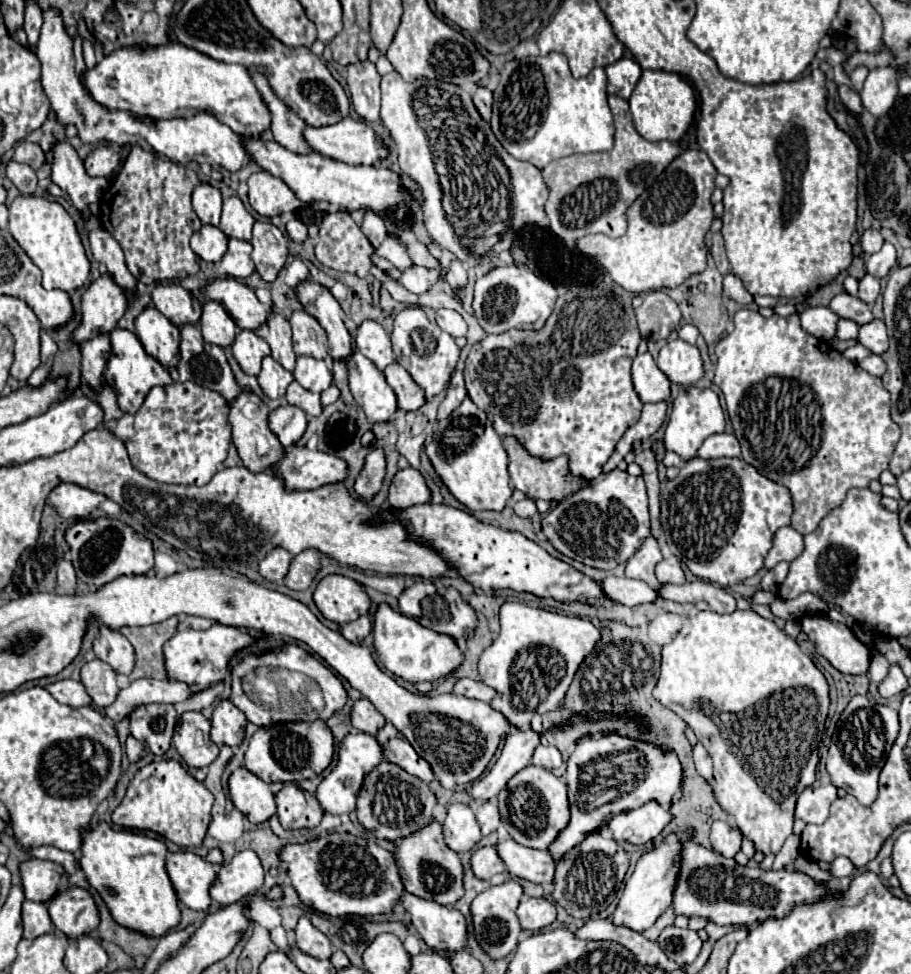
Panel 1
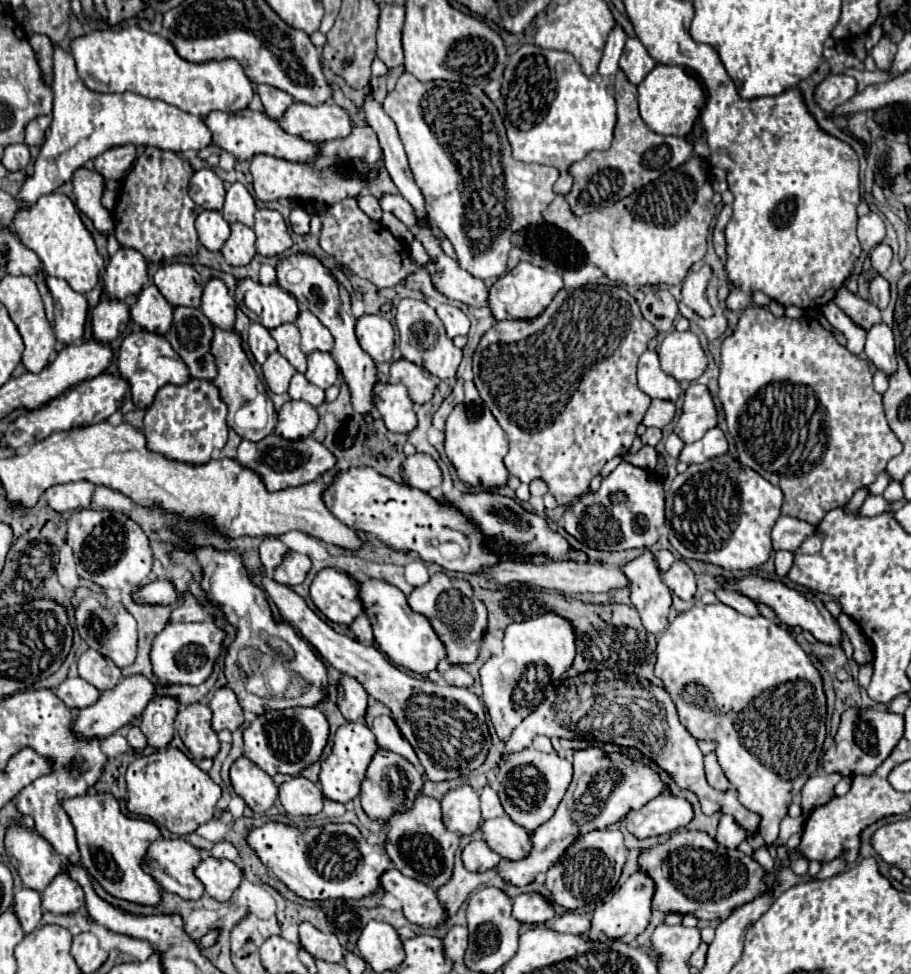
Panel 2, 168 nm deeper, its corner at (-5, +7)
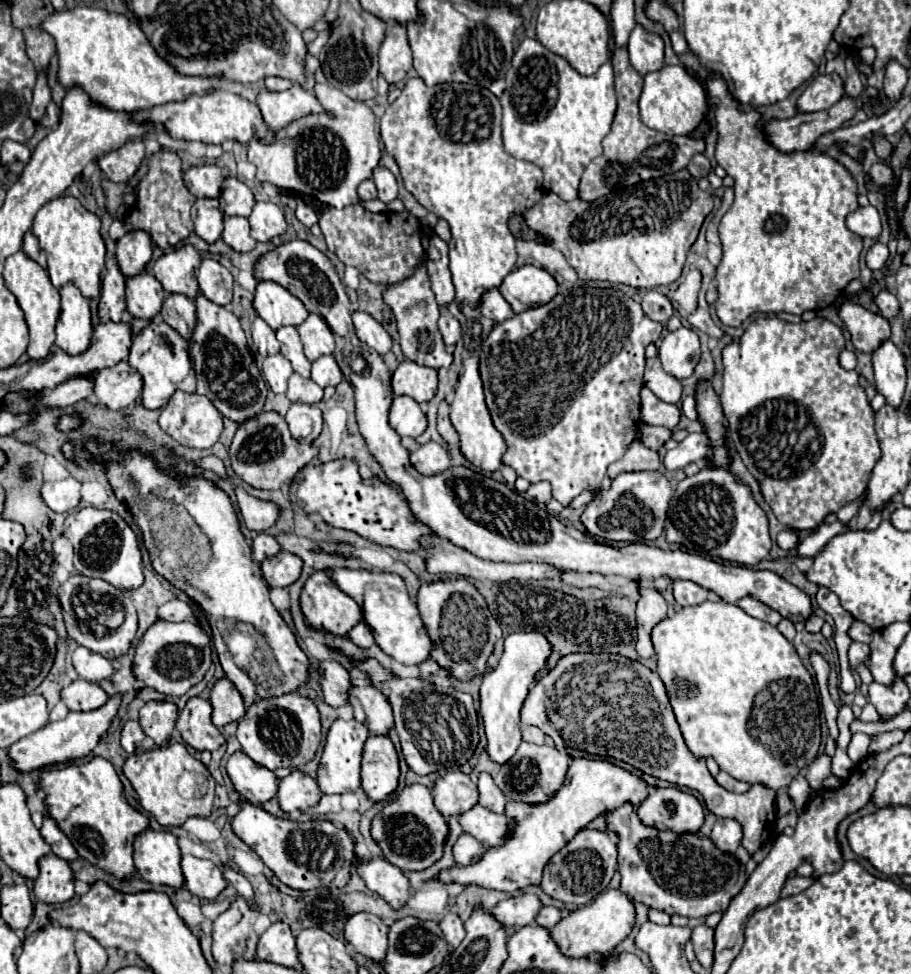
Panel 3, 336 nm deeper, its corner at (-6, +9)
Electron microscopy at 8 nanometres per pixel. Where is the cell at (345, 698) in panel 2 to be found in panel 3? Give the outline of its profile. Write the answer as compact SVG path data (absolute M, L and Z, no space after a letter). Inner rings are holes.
M322 661L320 663L320 673L322 673L322 691L324 691L324 701L330 707L342 707L348 705L348 691L352 687L352 677L350 671L334 661Z

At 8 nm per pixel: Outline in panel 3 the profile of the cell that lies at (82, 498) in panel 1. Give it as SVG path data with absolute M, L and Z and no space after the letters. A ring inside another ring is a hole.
M74 477L60 479L60 481L48 481L42 485L42 499L46 505L56 513L66 513L70 509L76 509L82 495L80 495L80 481Z

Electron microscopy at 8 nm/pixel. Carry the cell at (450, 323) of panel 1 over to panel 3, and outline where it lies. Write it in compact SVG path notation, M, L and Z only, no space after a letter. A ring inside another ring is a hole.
M440 315L438 327L440 327L440 333L442 333L446 345L454 345L454 343L458 343L462 339L462 325L452 315Z

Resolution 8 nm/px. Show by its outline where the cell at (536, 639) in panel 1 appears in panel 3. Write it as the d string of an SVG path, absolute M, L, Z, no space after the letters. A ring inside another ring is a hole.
M518 631L504 639L504 653L498 665L484 673L480 685L480 713L488 737L488 755L496 763L508 761L520 745L520 709L528 697L530 687L536 683L540 671L546 669L552 655L552 643L540 631Z

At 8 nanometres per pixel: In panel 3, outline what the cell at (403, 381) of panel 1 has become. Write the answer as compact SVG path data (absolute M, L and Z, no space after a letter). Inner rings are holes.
M404 359L392 373L394 395L408 395L418 403L430 401L436 395L436 387L438 387L436 371L408 359Z

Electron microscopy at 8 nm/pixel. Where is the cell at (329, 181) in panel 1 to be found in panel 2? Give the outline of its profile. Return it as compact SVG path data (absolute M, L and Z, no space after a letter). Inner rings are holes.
M249 107L243 111L211 111L205 117L201 117L203 123L207 123L207 127L211 127L211 135L215 135L215 147L229 151L237 157L237 161L249 161L251 157L265 153L265 155L273 155L273 157L281 157L287 161L313 161L317 155L317 147L315 143L309 143L305 139L299 139L295 135L287 135L277 121L269 119L265 113L261 111L251 111Z

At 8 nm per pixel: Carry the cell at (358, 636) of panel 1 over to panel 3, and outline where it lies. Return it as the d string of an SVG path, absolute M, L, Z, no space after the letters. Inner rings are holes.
M360 621L356 627L352 627L350 633L348 633L348 637L350 637L356 645L360 645L360 647L370 647L370 645L374 643L374 635L372 635L370 627L368 627L364 621Z

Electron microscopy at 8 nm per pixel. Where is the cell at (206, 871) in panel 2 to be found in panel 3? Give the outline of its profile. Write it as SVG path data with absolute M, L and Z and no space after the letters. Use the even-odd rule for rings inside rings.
M192 855L182 857L182 871L186 877L186 889L202 899L216 899L228 885L218 865L208 859L198 859Z

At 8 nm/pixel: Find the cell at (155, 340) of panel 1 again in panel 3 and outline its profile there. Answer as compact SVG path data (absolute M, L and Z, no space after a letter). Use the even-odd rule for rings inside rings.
M140 273L126 281L128 313L134 319L154 319L162 311L164 289L154 275Z

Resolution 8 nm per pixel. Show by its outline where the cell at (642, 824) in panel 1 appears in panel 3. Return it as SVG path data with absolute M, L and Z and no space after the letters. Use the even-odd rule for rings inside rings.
M654 789L638 807L638 817L644 825L672 831L698 833L704 823L704 809L698 799L678 789Z

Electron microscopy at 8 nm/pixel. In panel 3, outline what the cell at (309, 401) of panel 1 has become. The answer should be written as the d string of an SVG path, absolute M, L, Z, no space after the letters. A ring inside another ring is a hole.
M294 373L288 381L288 391L286 391L286 397L296 403L320 403L322 401L322 393L324 389L318 387L312 379L304 379L300 377L298 373Z

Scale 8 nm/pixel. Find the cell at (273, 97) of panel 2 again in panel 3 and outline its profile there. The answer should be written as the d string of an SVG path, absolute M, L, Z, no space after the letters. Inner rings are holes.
M268 77L268 79L264 79L264 83L266 83L266 89L272 93L280 93L280 91L286 91L292 87L292 83L282 77Z

